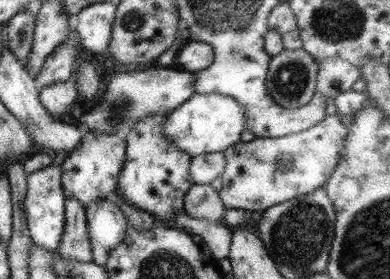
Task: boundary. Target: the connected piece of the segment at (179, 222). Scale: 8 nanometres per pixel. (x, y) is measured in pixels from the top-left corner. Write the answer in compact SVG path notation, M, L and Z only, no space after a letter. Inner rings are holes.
M182 211L176 213L171 226L176 230L184 229L187 233L199 235L200 245L207 247L211 259L218 261L228 256L232 229L224 225L223 222L211 223L201 219L193 219Z

